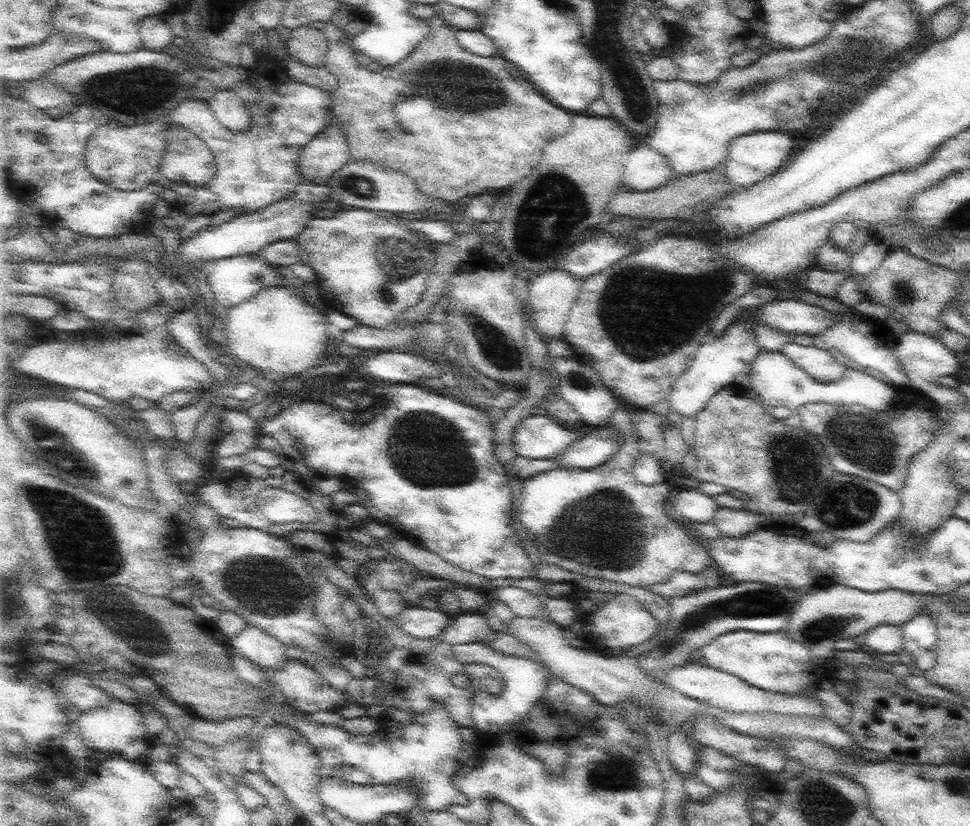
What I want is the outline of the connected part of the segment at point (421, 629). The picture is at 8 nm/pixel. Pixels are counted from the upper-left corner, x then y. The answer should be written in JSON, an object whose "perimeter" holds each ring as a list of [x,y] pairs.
{"perimeter":[[[409,607],[400,613],[400,622],[408,634],[414,638],[433,638],[436,642],[436,636],[442,634],[450,625],[448,616],[436,608],[418,608]]]}

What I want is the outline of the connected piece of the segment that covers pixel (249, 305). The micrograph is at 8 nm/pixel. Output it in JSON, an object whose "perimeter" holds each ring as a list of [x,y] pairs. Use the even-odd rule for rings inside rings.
{"perimeter":[[[285,285],[277,287],[266,287],[255,296],[251,296],[247,301],[234,305],[228,309],[228,320],[226,322],[224,333],[228,340],[227,345],[221,345],[234,355],[234,360],[242,366],[252,366],[260,370],[260,378],[257,382],[264,387],[275,387],[279,389],[283,378],[295,378],[300,373],[306,372],[313,367],[322,366],[328,346],[328,325],[326,320],[326,311],[318,305],[304,302],[296,293],[296,290]]]}

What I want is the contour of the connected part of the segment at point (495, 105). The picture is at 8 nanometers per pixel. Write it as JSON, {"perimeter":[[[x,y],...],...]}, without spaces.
{"perimeter":[[[438,14],[429,20],[430,35],[426,37],[408,57],[401,60],[397,65],[390,67],[381,67],[376,71],[367,70],[362,66],[354,55],[354,51],[347,43],[348,39],[344,30],[338,28],[335,22],[326,23],[321,26],[321,31],[329,40],[329,49],[326,53],[325,67],[335,76],[339,85],[334,92],[331,92],[332,97],[332,118],[339,122],[339,125],[346,133],[351,160],[354,162],[376,162],[378,165],[386,166],[388,169],[393,169],[403,174],[406,177],[413,178],[416,181],[417,187],[432,198],[439,198],[449,203],[458,206],[466,201],[468,197],[480,193],[488,192],[488,188],[508,188],[518,184],[523,178],[532,172],[542,159],[544,147],[555,138],[566,134],[572,126],[572,114],[566,112],[566,109],[556,106],[550,99],[545,97],[538,89],[535,88],[527,74],[519,68],[518,65],[512,64],[508,59],[505,59],[500,54],[496,56],[478,56],[469,50],[466,50],[460,41],[460,31],[454,26],[446,23]]]}

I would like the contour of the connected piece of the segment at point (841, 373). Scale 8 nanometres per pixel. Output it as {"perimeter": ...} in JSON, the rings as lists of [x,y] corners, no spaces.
{"perimeter":[[[790,341],[782,347],[780,352],[786,358],[792,359],[796,366],[804,370],[806,374],[822,384],[840,381],[845,376],[846,366],[838,362],[828,349],[821,349],[817,346],[803,346]]]}

